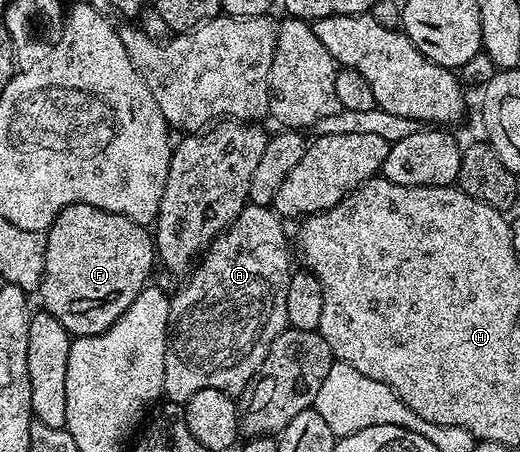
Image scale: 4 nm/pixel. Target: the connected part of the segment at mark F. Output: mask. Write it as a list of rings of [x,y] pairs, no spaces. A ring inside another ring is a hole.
[[[72,204],[57,214],[49,230],[45,231],[44,237],[46,239],[44,272],[42,273],[42,282],[38,285],[36,294],[37,297],[42,297],[41,309],[47,314],[56,316],[56,320],[60,320],[60,324],[64,324],[64,328],[71,336],[83,338],[84,336],[92,336],[93,334],[104,332],[127,308],[129,308],[130,305],[133,304],[136,300],[136,296],[140,296],[142,289],[151,281],[150,273],[154,270],[154,262],[156,266],[156,247],[154,245],[153,233],[151,233],[147,227],[136,224],[132,220],[128,220],[128,216],[113,214],[107,210],[96,208],[92,204]]]

